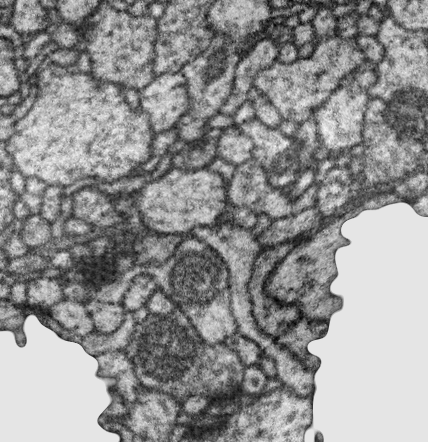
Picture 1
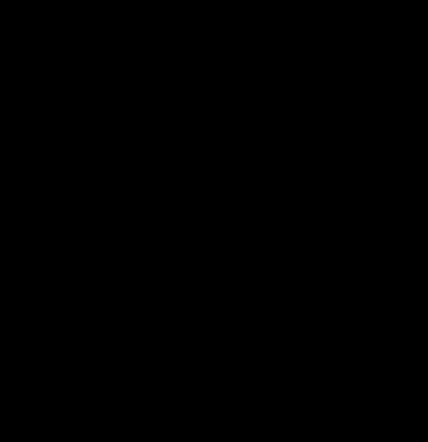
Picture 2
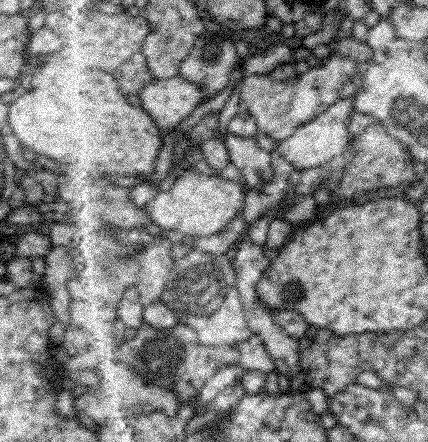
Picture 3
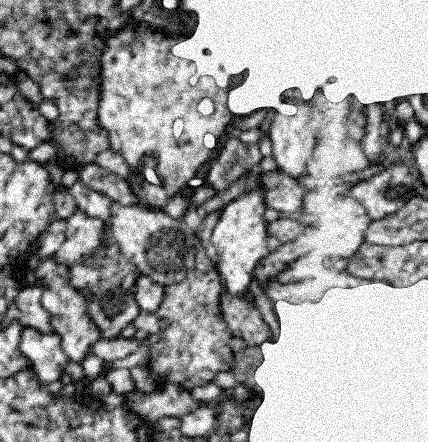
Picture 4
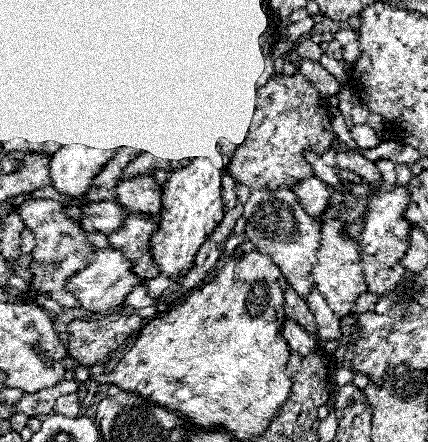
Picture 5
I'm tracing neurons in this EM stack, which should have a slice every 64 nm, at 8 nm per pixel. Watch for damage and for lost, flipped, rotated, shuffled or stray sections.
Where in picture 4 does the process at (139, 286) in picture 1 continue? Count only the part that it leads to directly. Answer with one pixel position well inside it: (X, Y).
(143, 321)

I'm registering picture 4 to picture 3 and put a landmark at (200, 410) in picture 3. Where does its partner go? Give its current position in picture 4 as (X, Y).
(44, 272)

